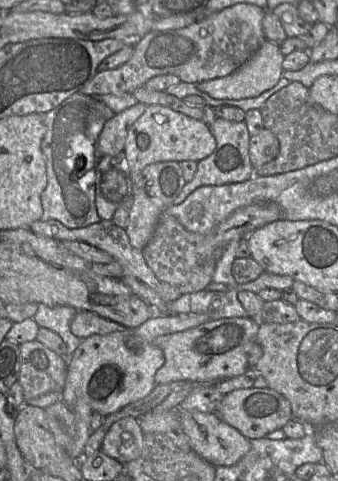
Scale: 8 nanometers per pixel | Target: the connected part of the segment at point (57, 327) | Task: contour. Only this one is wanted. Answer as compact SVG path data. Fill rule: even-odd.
M38 304L38 310L33 317L40 327L54 331L62 338L68 349L68 357L82 340L73 335L70 329L71 321L77 312L78 310L70 306L49 307L45 304Z

